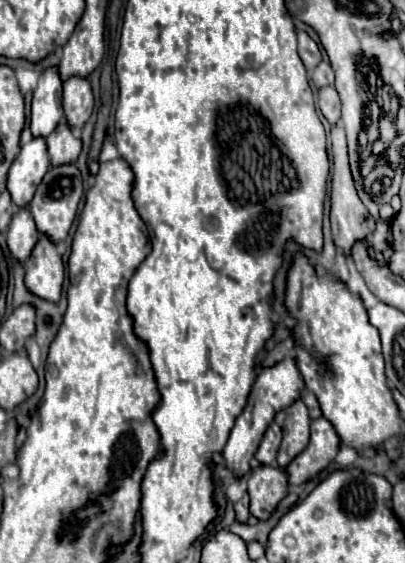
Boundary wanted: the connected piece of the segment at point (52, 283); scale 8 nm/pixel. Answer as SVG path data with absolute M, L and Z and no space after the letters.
M40 237L28 263L26 263L26 277L24 283L30 293L38 295L44 301L56 303L62 293L64 283L64 267L62 259L46 237Z

